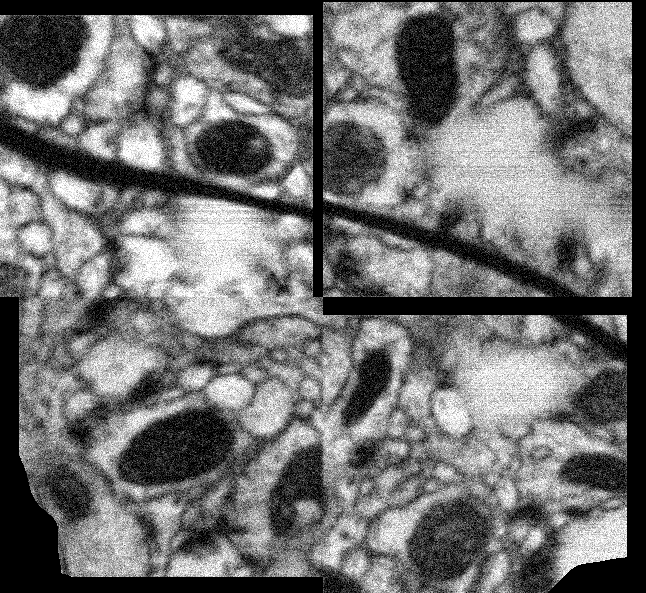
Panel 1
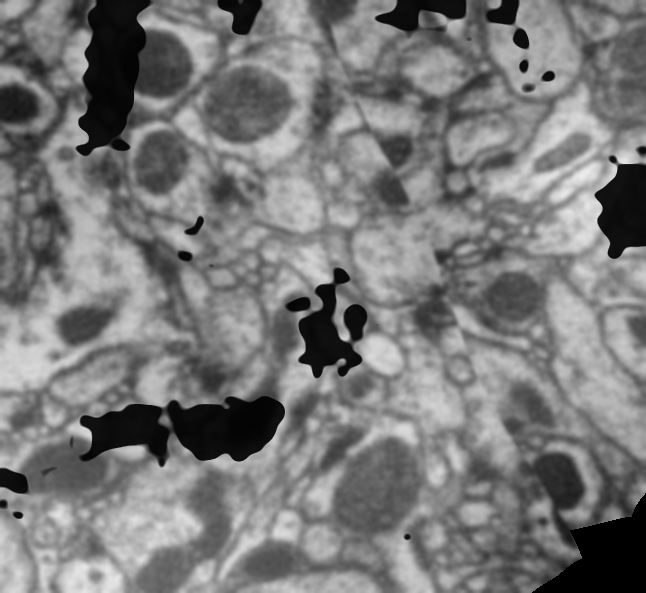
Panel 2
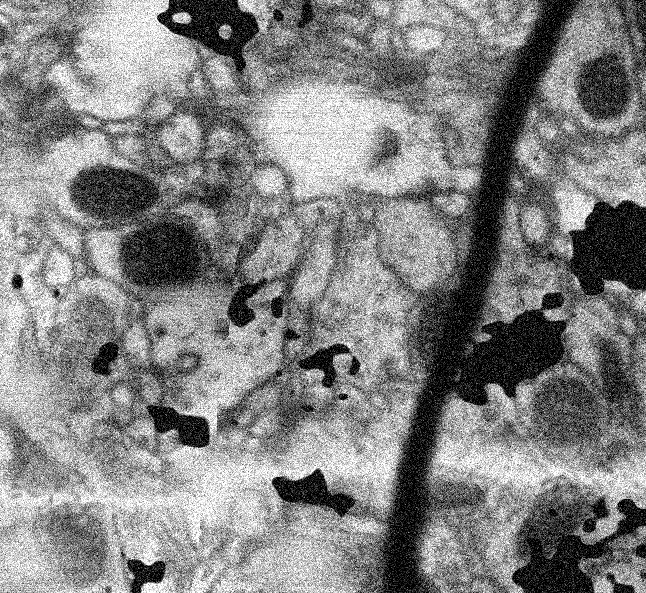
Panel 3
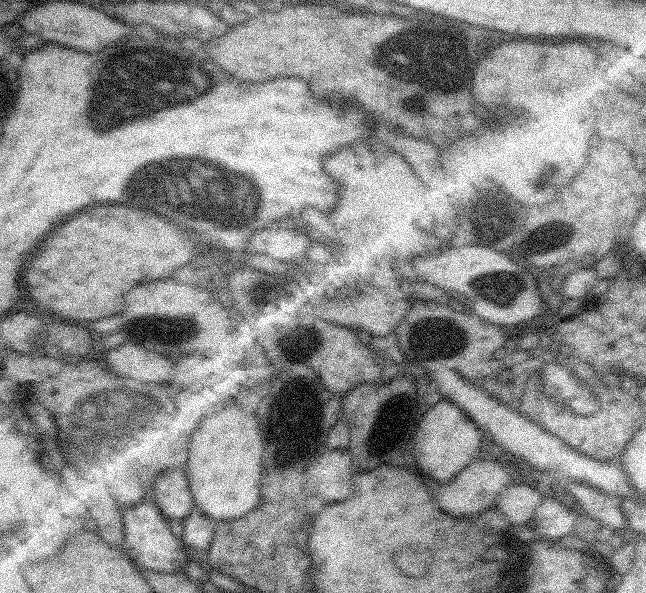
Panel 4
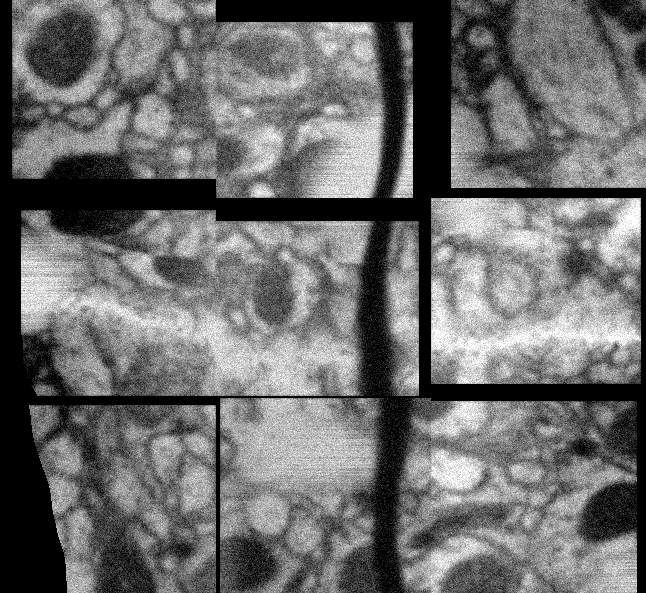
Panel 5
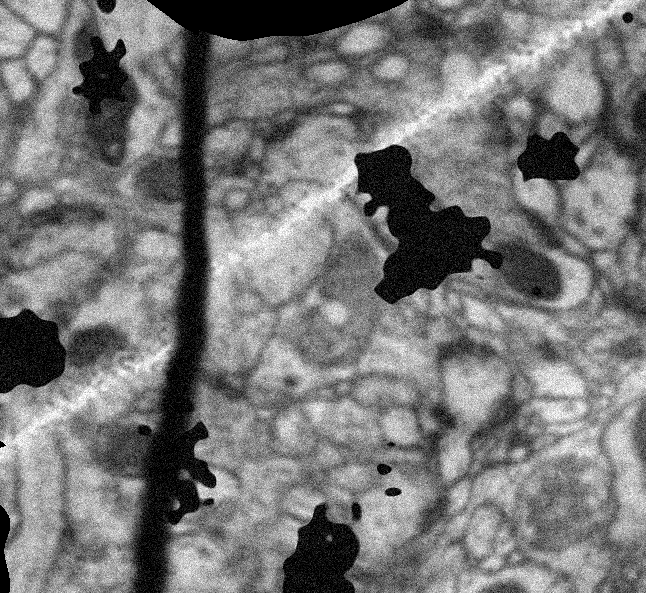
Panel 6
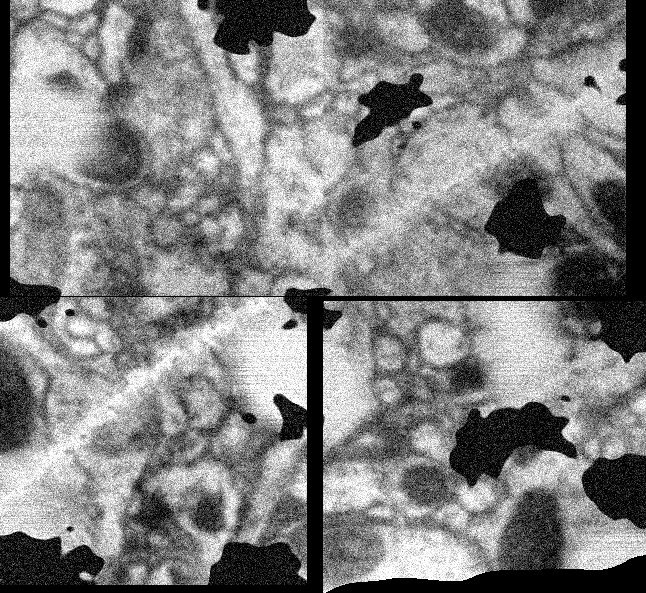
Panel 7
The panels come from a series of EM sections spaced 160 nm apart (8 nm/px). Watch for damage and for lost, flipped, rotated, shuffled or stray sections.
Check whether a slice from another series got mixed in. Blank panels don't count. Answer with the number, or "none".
4

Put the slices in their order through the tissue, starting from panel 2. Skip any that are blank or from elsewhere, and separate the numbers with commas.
2, 1, 5, 3, 7, 6

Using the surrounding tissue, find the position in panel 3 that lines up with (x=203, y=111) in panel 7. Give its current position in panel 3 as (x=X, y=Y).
(x=287, y=192)

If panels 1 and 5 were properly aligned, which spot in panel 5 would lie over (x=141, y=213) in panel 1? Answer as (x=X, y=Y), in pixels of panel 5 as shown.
(x=212, y=274)

